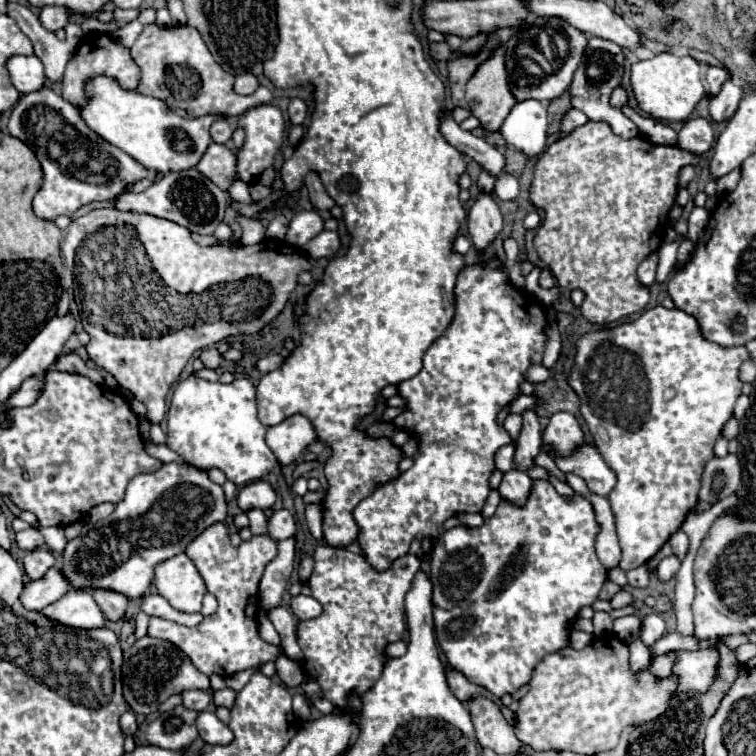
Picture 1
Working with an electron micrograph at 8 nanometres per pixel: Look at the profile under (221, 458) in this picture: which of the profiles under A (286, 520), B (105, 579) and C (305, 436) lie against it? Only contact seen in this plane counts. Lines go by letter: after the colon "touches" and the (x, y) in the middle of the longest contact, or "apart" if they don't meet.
A: apart
B: touches (194, 466)
C: touches (270, 448)

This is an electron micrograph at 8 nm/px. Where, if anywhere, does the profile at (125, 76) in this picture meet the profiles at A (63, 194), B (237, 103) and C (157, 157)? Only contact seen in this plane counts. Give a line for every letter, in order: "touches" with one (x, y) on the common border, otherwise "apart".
A: touches (67, 100)
B: touches (136, 65)
C: touches (104, 75)

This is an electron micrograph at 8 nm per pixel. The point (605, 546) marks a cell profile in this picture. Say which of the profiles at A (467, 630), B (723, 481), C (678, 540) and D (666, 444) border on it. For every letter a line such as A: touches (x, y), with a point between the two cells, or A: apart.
A: touches (598, 529)
B: apart
C: apart
D: touches (615, 530)

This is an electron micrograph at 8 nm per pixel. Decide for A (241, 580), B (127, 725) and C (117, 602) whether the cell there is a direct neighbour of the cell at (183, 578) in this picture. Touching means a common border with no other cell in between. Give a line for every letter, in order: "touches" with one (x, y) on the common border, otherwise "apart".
A: touches (197, 570)
B: apart
C: apart

